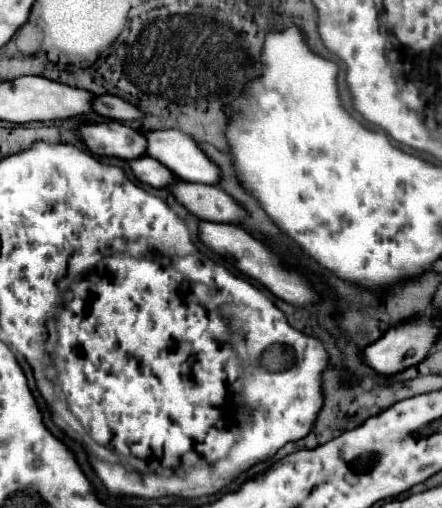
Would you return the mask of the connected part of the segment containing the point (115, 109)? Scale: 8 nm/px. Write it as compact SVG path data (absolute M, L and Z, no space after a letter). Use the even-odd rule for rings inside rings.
M95 95L95 113L115 121L133 121L143 117L137 107L133 107L131 103L125 103L115 95Z

